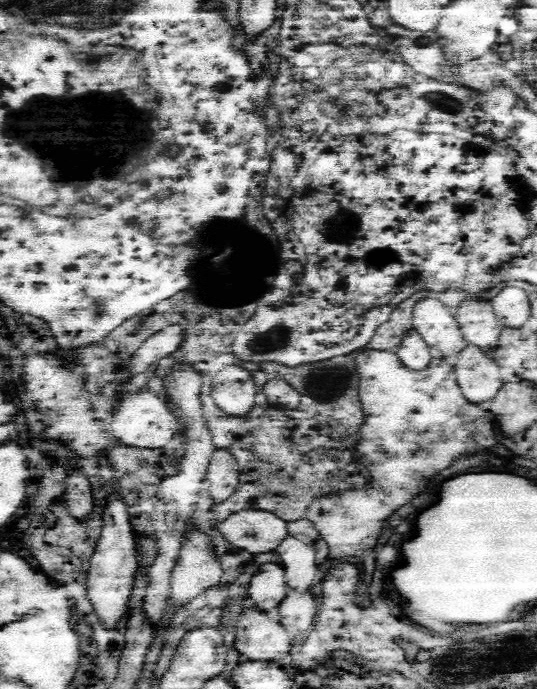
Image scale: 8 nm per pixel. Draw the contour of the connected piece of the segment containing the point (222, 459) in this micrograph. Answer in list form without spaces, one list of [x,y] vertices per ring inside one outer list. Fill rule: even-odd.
[[[218,448],[212,454],[210,468],[208,468],[208,484],[212,490],[212,498],[216,502],[224,502],[230,498],[240,486],[240,466],[236,466],[234,456],[226,448]]]

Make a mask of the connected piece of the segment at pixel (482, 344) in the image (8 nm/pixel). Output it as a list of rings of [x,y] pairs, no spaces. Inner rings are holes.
[[[464,298],[458,306],[456,320],[460,324],[466,344],[474,344],[488,354],[494,352],[504,324],[498,320],[492,302],[484,302],[478,298]]]

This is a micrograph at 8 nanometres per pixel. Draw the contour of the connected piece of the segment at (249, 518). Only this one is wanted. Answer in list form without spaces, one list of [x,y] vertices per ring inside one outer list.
[[[240,510],[220,524],[222,536],[252,556],[272,552],[288,536],[288,522],[266,510]]]

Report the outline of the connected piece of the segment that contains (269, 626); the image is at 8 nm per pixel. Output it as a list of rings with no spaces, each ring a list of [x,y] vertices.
[[[244,606],[238,618],[238,634],[236,634],[236,650],[242,652],[244,660],[274,660],[278,662],[290,650],[290,636],[280,622],[270,622],[268,614],[258,610],[256,606]]]

